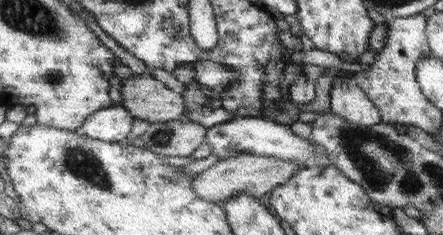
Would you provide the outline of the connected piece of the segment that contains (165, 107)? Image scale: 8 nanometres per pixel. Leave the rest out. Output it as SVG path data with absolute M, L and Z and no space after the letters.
M147 74L134 75L131 79L121 80L120 92L122 97L120 105L130 111L135 118L146 120L150 124L181 120L190 111L186 109L186 101L181 93L176 93L174 89L166 87L162 81Z

